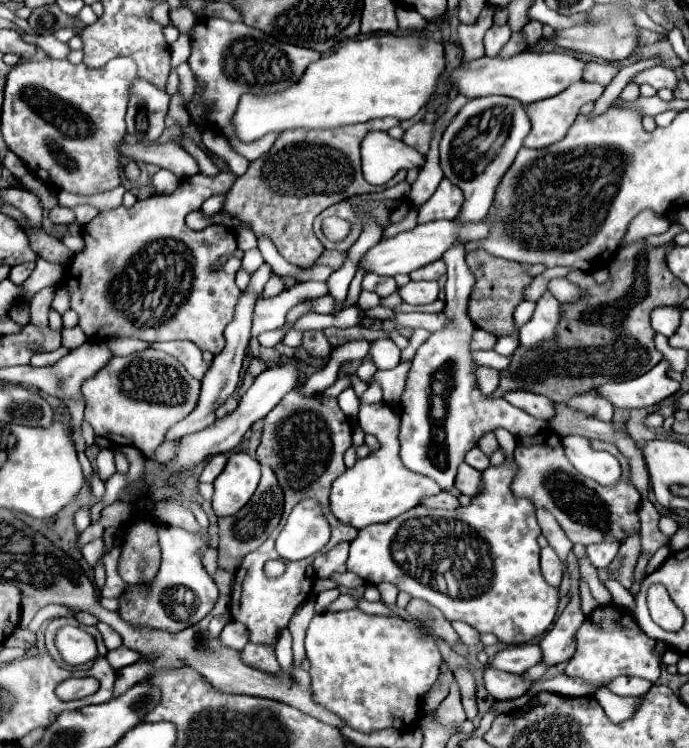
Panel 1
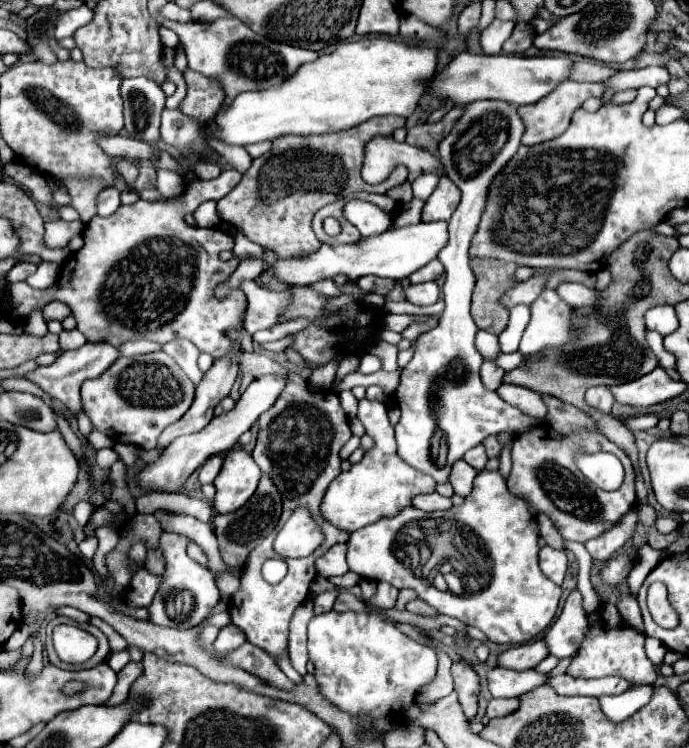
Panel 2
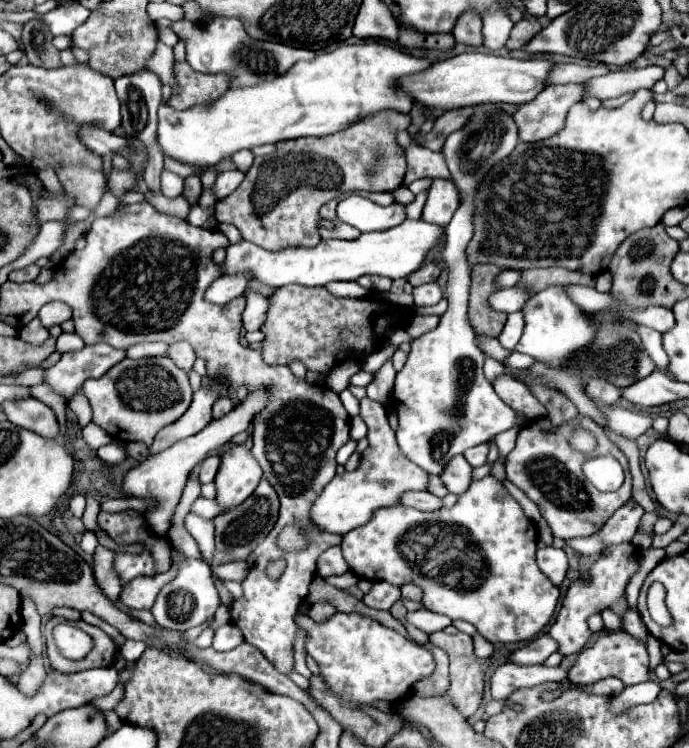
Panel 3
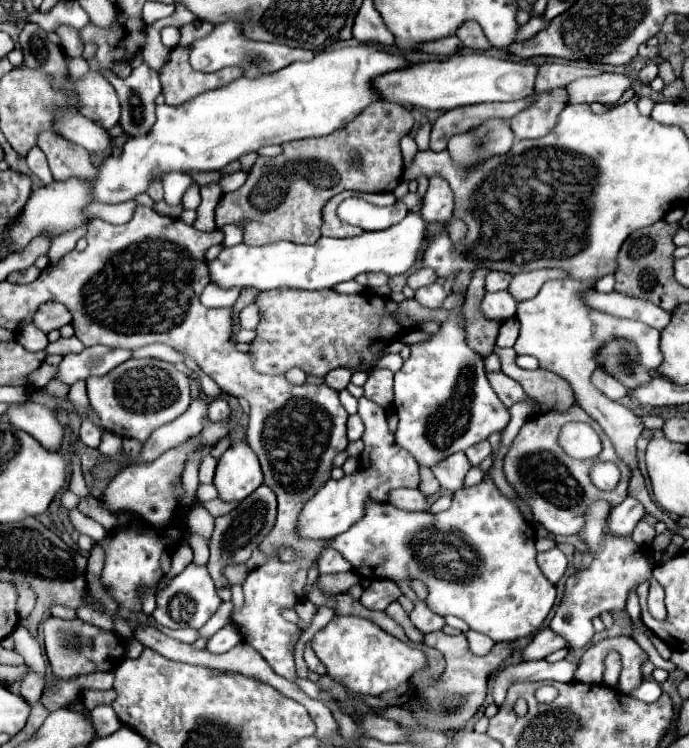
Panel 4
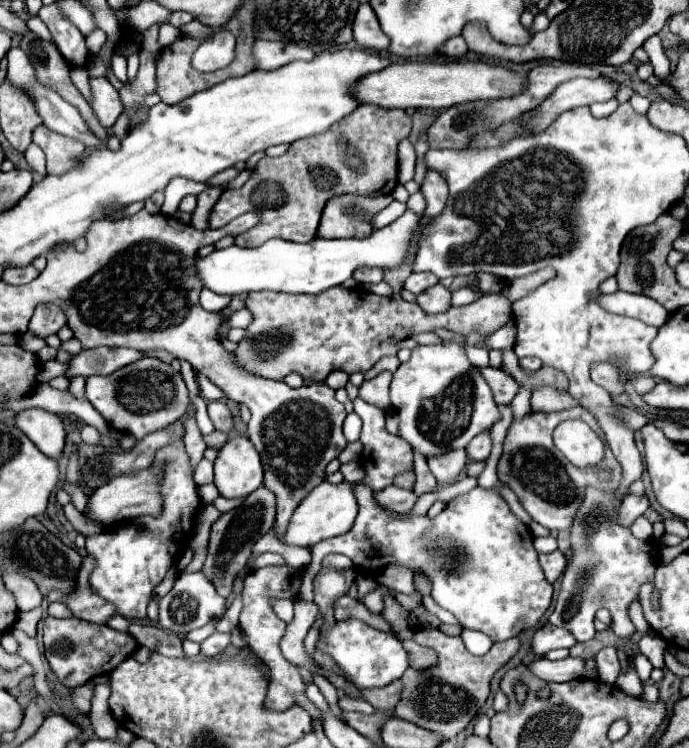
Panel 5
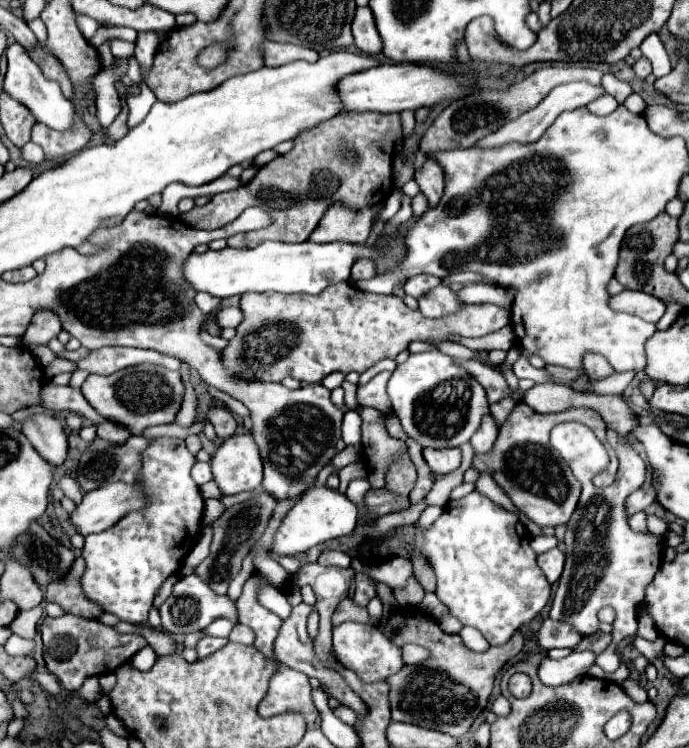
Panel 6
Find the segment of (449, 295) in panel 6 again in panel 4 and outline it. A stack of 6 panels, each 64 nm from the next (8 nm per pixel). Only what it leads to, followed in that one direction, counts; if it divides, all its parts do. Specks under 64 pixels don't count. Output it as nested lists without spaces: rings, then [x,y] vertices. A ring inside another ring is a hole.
[[[436,282],[436,284],[430,284],[428,288],[420,288],[414,298],[426,308],[440,308],[442,302],[446,300],[446,296],[448,296],[446,290]]]

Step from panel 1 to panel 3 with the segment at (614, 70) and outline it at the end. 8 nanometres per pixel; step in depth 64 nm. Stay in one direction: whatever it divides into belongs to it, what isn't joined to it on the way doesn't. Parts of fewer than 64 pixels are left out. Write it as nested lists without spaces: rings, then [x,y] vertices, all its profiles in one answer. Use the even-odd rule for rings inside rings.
[[[594,62],[592,66],[556,64],[556,68],[552,68],[552,76],[548,76],[548,84],[556,86],[556,84],[568,84],[568,82],[584,82],[588,78],[602,76],[606,72],[608,72],[606,64],[594,64]]]

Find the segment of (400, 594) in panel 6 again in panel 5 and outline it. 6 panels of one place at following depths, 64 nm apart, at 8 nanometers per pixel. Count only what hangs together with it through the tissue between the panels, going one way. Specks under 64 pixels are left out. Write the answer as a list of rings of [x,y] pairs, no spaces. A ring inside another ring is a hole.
[[[414,590],[414,594],[412,594],[412,596],[396,592],[396,600],[398,600],[398,604],[400,604],[404,610],[412,612],[412,610],[416,610],[416,608],[420,606],[420,600],[422,600],[422,596],[420,596],[420,592],[418,592],[418,590]]]

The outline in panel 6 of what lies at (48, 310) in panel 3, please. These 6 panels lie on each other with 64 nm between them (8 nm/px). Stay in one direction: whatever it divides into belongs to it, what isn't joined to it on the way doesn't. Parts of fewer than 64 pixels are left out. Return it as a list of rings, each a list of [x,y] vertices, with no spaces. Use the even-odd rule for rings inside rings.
[[[42,310],[32,318],[26,334],[22,336],[22,342],[28,348],[30,346],[48,346],[48,342],[52,338],[56,338],[60,334],[60,330],[62,330],[62,326],[60,326],[58,316],[54,312]]]

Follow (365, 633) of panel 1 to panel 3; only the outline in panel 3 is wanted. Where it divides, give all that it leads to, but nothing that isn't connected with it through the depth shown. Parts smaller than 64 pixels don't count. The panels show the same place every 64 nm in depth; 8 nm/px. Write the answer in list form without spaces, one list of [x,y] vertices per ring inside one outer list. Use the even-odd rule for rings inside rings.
[[[336,612],[326,622],[316,624],[310,616],[296,614],[296,624],[304,626],[310,634],[306,652],[320,664],[320,676],[326,680],[332,692],[340,694],[348,702],[398,702],[408,694],[416,680],[430,676],[434,670],[432,654],[424,646],[400,636],[390,628],[384,628],[372,618]]]

